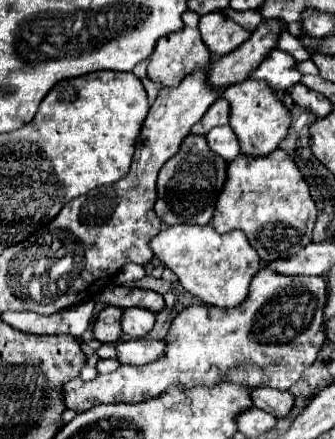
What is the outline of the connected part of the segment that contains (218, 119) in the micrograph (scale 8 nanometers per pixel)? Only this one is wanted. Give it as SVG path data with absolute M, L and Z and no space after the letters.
M218 97L212 103L212 107L206 111L202 121L192 127L192 133L198 133L198 135L188 135L182 141L178 153L174 157L170 157L166 161L166 165L160 169L158 201L154 205L154 211L162 223L166 223L166 225L208 225L212 221L214 205L226 183L228 161L224 161L220 155L216 155L208 147L204 135L212 127L226 125L228 117L230 117L230 105L224 97Z

